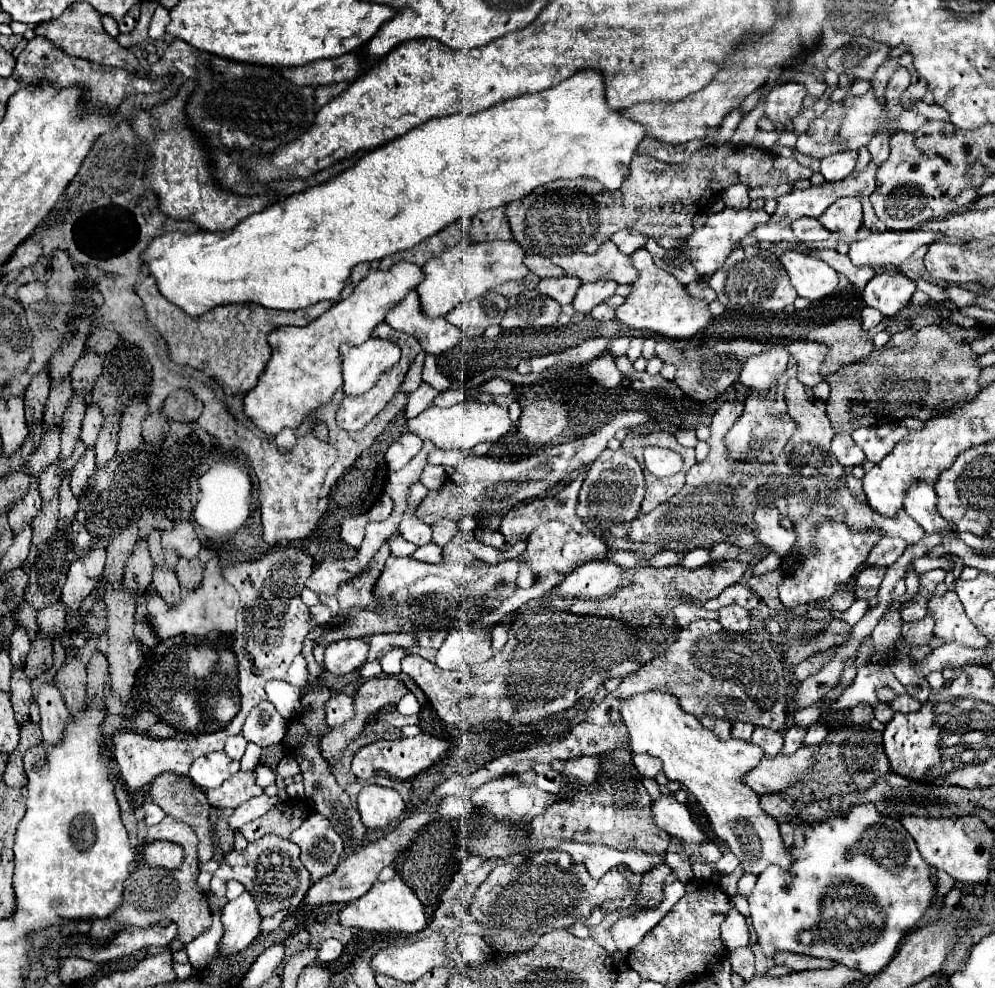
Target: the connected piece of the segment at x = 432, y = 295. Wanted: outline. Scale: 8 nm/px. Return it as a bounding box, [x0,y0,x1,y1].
[416,241,528,317]

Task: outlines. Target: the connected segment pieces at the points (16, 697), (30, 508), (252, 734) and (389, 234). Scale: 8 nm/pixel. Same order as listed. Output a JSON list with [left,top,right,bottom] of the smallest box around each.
[[12,669,32,727],[8,479,40,535],[244,701,288,747],[140,69,646,317]]

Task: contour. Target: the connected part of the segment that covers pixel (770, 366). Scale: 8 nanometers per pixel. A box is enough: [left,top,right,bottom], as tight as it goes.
[740,343,788,395]

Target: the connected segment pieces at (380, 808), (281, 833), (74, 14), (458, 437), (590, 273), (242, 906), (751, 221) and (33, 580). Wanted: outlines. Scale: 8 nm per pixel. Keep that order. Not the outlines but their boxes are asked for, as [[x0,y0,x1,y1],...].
[[358,785,404,829],[240,807,312,841],[34,3,142,73],[406,401,510,453],[550,241,636,283],[218,893,260,957],[680,207,770,277],[24,533,74,611]]

